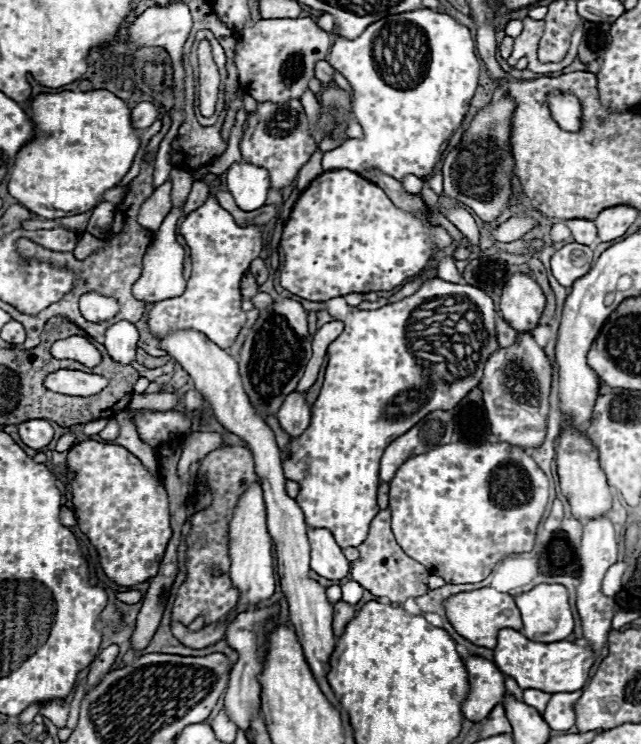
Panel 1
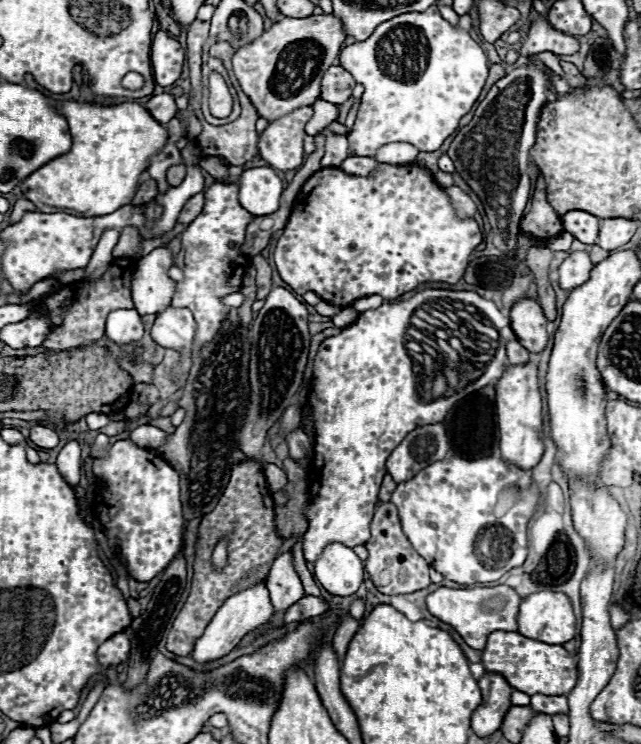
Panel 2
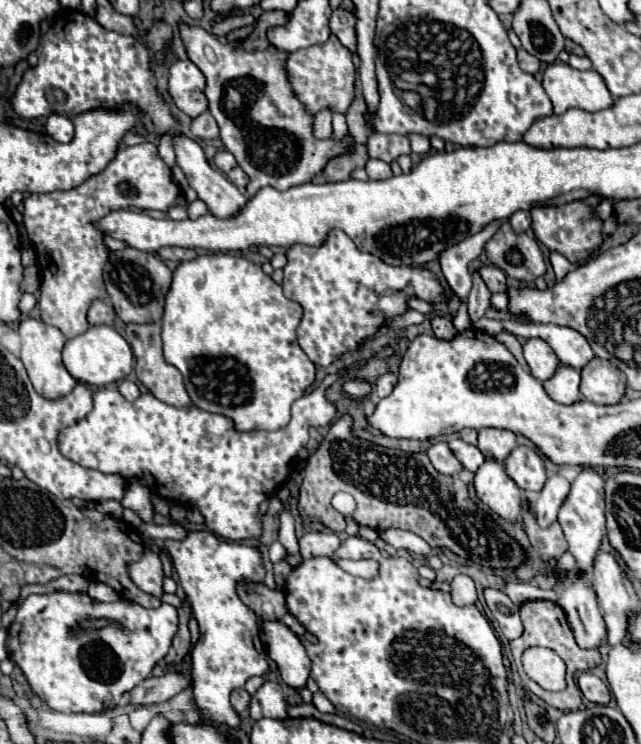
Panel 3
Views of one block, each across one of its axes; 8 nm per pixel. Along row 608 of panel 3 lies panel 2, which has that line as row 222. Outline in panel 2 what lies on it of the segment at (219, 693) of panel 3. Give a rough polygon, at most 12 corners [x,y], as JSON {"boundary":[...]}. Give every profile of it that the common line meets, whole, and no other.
{"boundary":[[214,182],[184,230],[174,308],[190,308],[198,344],[240,292],[252,214],[238,184]]}

